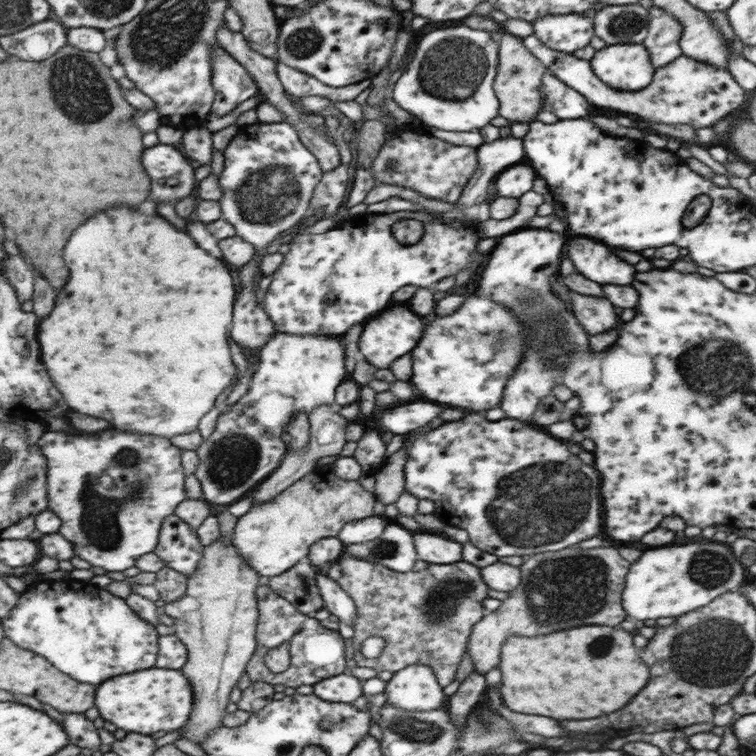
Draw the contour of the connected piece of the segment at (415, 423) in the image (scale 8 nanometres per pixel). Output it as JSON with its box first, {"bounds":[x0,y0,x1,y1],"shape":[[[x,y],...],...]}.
{"bounds":[379,402,441,435],"shape":[[[407,402],[395,408],[381,410],[379,424],[392,435],[407,435],[434,420],[441,408],[431,402]]]}

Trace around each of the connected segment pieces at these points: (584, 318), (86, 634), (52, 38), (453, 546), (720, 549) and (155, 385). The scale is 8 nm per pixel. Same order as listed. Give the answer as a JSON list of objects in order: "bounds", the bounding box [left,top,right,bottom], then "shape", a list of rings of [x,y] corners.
[{"bounds":[571,292,617,334],"shape":[[[571,292],[573,314],[589,334],[603,334],[617,326],[617,314],[605,298],[581,296]]]},{"bounds":[3,577,160,684],"shape":[[[67,577],[64,580],[43,579],[34,582],[20,595],[9,618],[3,618],[5,634],[17,645],[44,656],[61,672],[75,680],[101,684],[113,676],[153,668],[160,654],[160,635],[155,626],[141,618],[125,598],[113,596],[106,587]]]},{"bounds":[1,18,68,60],"shape":[[[49,18],[1,38],[1,46],[21,60],[47,60],[68,45],[68,30],[55,18]]]},{"bounds":[412,530,461,564],"shape":[[[418,530],[412,534],[417,536],[415,548],[419,560],[429,564],[453,564],[461,560],[461,546],[453,540],[441,538],[440,532]]]},{"bounds":[623,541,743,620],"shape":[[[714,541],[663,546],[647,550],[629,566],[623,588],[623,610],[635,620],[677,618],[697,606],[705,606],[717,595],[736,590],[743,584],[743,568],[727,544]]]},{"bounds":[41,206,236,438],"shape":[[[129,206],[99,212],[81,228],[77,228],[67,244],[65,262],[71,268],[73,280],[69,280],[69,284],[61,290],[55,312],[41,324],[41,350],[45,352],[45,364],[49,364],[53,380],[57,380],[57,386],[61,388],[61,392],[65,392],[65,400],[69,400],[69,404],[73,404],[77,412],[111,420],[113,424],[117,424],[119,430],[125,432],[141,432],[164,438],[173,438],[188,432],[196,435],[201,418],[205,416],[205,412],[209,412],[209,408],[215,404],[215,398],[223,392],[223,388],[231,382],[235,374],[227,342],[227,324],[231,322],[231,308],[234,308],[233,302],[236,302],[235,286],[225,264],[209,256],[187,232],[177,230],[169,220],[153,214],[143,214],[141,210],[133,212]]]}]

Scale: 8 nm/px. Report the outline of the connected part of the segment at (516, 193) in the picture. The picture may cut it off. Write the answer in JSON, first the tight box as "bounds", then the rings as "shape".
{"bounds":[495,166,535,198],"shape":[[[509,166],[503,169],[495,180],[495,193],[503,198],[519,198],[527,190],[531,190],[531,182],[535,178],[535,172],[527,166]]]}

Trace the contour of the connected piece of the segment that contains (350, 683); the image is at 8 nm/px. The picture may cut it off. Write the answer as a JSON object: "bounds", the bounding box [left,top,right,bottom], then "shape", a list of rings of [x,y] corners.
{"bounds":[312,673,361,703],"shape":[[[341,673],[312,685],[312,694],[326,701],[349,703],[361,695],[360,681],[348,673]]]}

